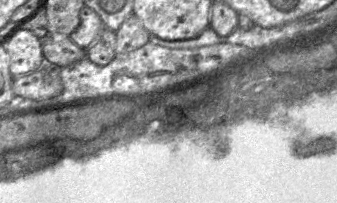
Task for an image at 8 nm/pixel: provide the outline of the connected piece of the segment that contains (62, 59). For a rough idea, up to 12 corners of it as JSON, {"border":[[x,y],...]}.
{"border":[[70,37],[41,41],[45,63],[69,66],[87,56]]}

